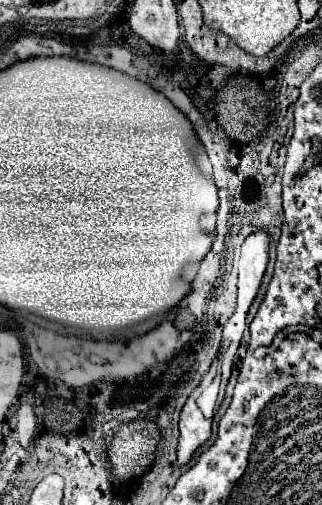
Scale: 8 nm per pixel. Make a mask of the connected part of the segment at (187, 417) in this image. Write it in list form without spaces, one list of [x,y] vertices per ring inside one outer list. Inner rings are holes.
[[[213,364],[211,370],[203,376],[201,384],[191,392],[191,396],[187,398],[181,410],[181,420],[179,420],[181,436],[179,436],[179,446],[177,446],[177,466],[185,466],[191,460],[193,452],[211,436],[211,420],[207,420],[201,414],[195,400],[203,392],[203,388],[215,378],[215,370],[217,370],[217,364]]]

